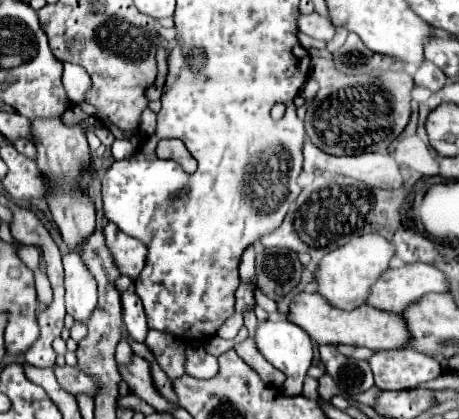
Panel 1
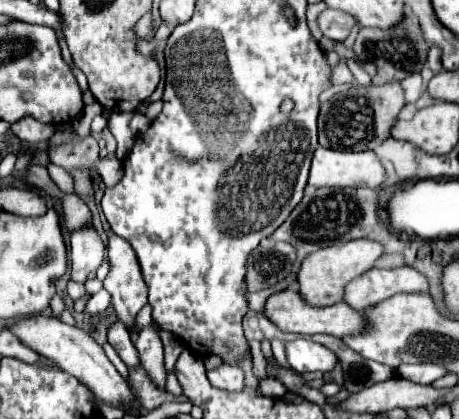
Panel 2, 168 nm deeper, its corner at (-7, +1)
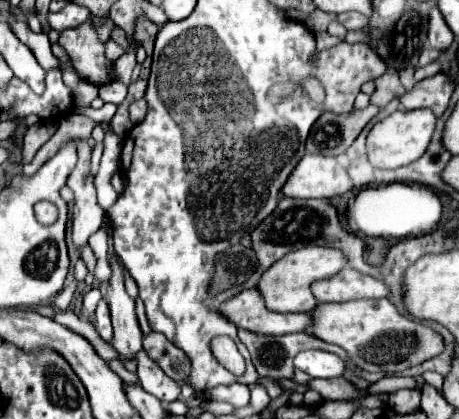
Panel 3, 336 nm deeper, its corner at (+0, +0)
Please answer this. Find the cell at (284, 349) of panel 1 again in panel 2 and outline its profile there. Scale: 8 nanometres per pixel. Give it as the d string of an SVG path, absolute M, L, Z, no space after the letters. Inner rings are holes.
M305 338L285 342L285 354L289 366L297 372L331 372L337 364L331 350Z

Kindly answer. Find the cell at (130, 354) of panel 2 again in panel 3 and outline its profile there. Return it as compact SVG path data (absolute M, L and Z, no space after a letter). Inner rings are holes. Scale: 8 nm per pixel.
M102 299L96 307L96 315L94 315L94 327L98 331L98 335L104 341L112 339L112 323L110 323L110 311L108 311L108 303L106 299Z

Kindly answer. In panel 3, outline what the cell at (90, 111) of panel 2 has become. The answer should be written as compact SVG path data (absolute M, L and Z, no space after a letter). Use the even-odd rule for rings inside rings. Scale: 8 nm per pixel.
M86 141L78 143L78 163L68 177L68 187L74 191L74 221L72 221L72 239L76 247L82 247L88 237L98 231L104 221L104 209L96 201L94 175L90 173L90 155L92 147Z

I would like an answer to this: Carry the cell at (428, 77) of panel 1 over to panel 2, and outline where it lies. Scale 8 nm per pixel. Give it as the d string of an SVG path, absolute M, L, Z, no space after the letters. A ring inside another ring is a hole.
M429 48L427 66L431 68L431 72L433 72L433 74L439 74L439 72L443 70L443 66L441 66L441 52L439 52L439 48Z

